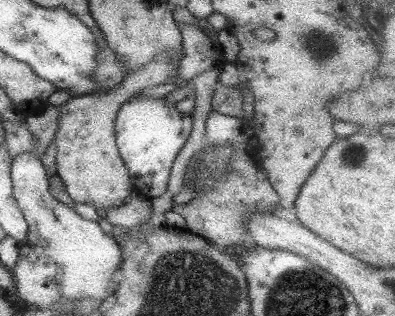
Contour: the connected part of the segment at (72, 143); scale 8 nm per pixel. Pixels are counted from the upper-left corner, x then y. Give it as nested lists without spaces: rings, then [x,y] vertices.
[[[162,53],[145,65],[133,70],[123,77],[123,80],[115,87],[104,90],[101,94],[97,92],[87,93],[86,95],[69,97],[67,101],[60,104],[58,125],[54,132],[56,147],[56,174],[64,184],[65,193],[72,198],[74,203],[91,204],[94,208],[103,208],[105,211],[115,206],[121,206],[128,201],[129,194],[132,192],[132,184],[121,157],[119,156],[116,144],[114,127],[120,116],[121,106],[127,102],[141,88],[155,86],[167,81],[167,76],[175,70],[175,62],[180,57],[179,53]]]

